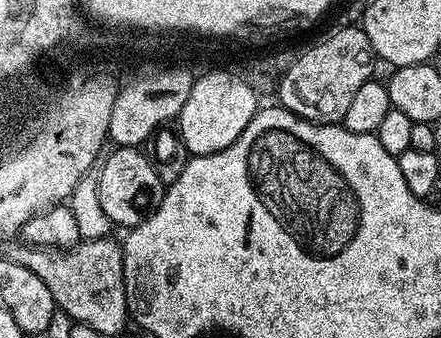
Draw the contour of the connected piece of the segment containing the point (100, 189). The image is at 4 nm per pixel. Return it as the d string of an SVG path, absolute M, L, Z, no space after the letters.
M121 146L113 149L108 159L99 167L100 179L96 182L96 194L100 197L100 210L112 222L123 228L142 224L160 207L164 199L165 185L158 176L152 159L143 149Z

